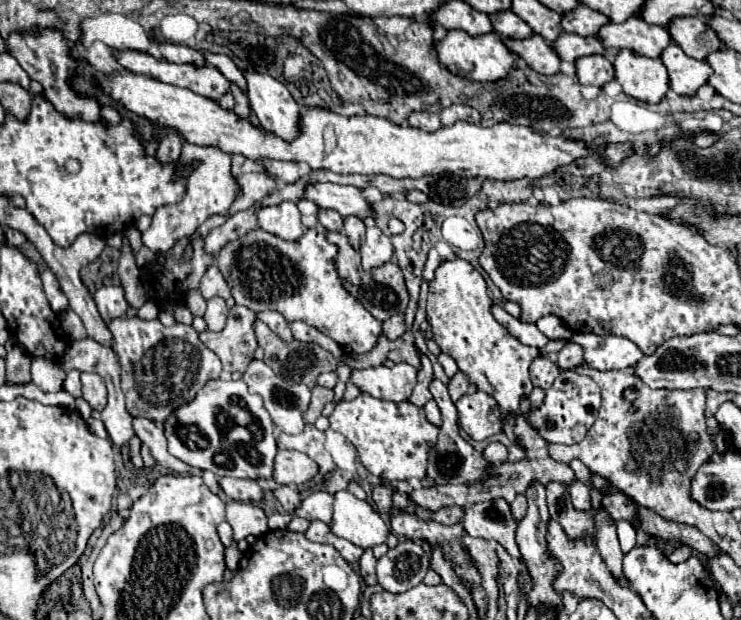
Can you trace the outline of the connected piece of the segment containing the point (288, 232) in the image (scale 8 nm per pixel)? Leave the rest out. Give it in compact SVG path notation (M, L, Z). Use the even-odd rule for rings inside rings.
M281 202L277 206L267 206L259 210L257 218L259 218L259 226L265 232L275 234L281 240L295 242L307 232L307 228L301 224L301 214L297 210L297 204L293 202Z

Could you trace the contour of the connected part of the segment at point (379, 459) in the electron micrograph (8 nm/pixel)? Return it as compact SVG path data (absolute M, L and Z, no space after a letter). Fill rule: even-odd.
M355 398L337 406L329 416L331 430L343 434L355 446L361 464L385 480L423 480L427 458L437 444L439 428L425 418L425 410L411 402L381 402L377 398Z

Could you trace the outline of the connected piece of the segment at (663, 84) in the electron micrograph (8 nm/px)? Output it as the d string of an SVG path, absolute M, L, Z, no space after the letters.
M619 50L613 60L615 80L623 86L623 92L635 100L647 104L659 104L669 90L667 68L659 58L643 58L631 54L631 50Z

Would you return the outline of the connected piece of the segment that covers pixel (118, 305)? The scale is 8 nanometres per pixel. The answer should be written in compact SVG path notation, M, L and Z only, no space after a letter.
M101 286L95 290L93 300L106 324L114 318L125 316L129 308L121 286Z

